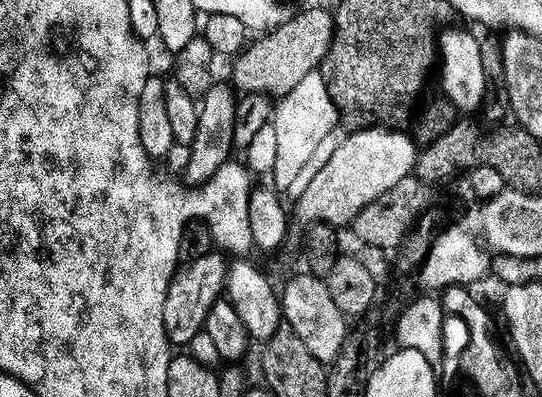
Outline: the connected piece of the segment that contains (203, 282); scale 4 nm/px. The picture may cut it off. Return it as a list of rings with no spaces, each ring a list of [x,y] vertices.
[[[214,251],[204,255],[197,262],[184,266],[174,277],[167,291],[167,303],[163,303],[163,327],[167,327],[170,346],[187,347],[195,339],[195,335],[205,332],[207,315],[211,315],[211,307],[215,307],[215,303],[222,300],[229,284],[229,267],[230,262],[226,254]]]

